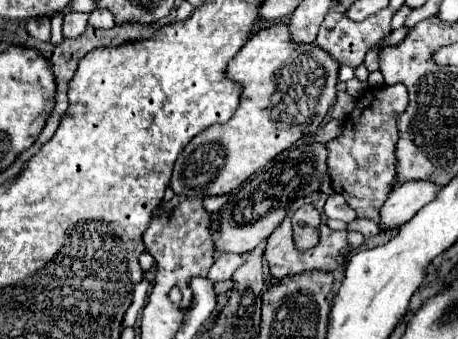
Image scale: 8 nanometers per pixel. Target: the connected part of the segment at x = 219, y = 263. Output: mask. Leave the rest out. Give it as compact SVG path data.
M222 254L214 258L214 264L210 268L208 278L214 282L222 282L222 280L230 280L234 270L242 264L242 256L240 254Z

